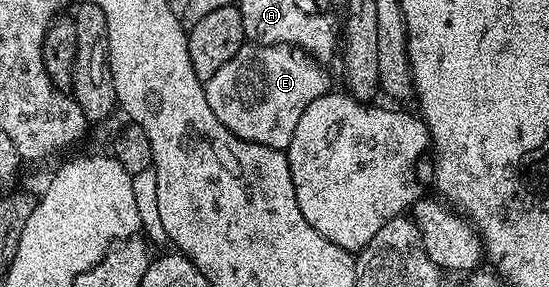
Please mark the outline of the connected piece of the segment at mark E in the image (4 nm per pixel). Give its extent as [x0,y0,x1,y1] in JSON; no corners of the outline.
[204,41,331,151]

